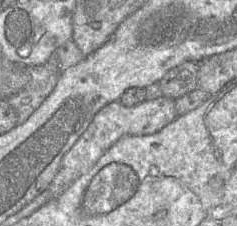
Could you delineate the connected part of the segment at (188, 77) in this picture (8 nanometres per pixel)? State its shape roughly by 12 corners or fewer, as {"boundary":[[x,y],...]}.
{"boundary":[[184,62],[158,82],[176,100],[198,88],[199,63]]}

